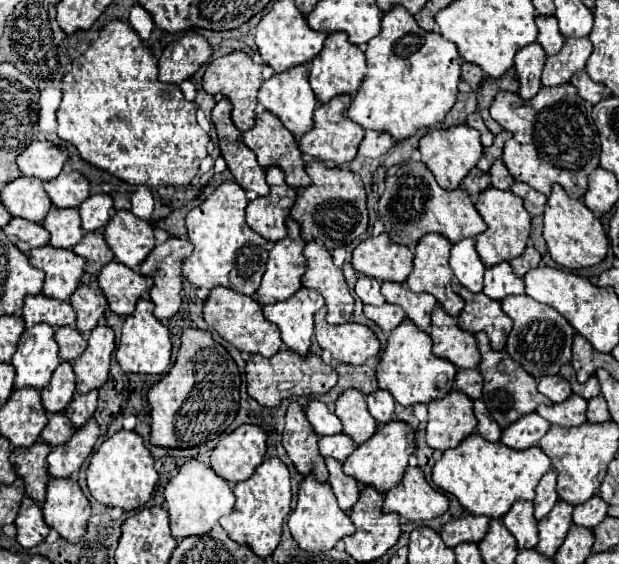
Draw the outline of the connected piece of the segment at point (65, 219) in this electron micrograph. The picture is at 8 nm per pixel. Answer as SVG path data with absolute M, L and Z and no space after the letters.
M52 207L42 225L50 233L50 245L56 249L70 249L84 237L76 209Z

